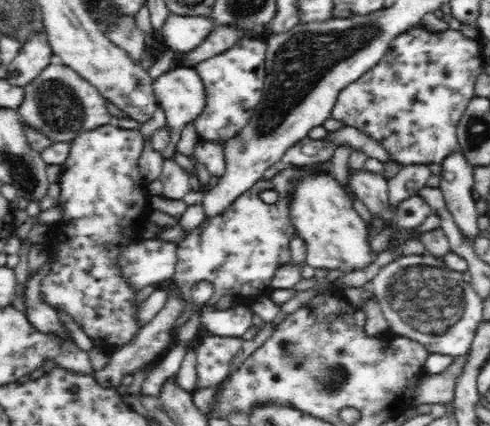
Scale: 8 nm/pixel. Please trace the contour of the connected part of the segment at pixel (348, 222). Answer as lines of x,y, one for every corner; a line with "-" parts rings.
318,175
318,179
306,179
298,187
298,199
290,207
292,228
304,240
307,249
306,262
318,269
364,270
377,261
374,249
370,247
370,235
366,221
352,206
353,198
332,175

